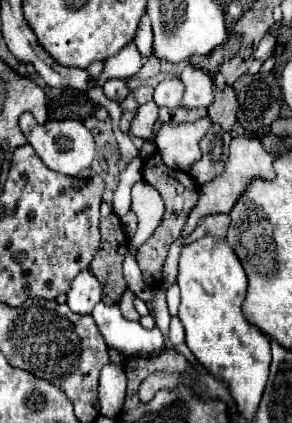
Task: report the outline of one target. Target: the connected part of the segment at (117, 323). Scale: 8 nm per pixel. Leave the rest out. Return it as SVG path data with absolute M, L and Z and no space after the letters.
M98 302L96 308L92 310L92 318L94 318L96 328L100 330L102 338L106 340L106 344L112 346L112 348L116 348L116 350L120 350L120 352L124 352L124 354L130 356L130 358L134 358L134 356L144 356L144 358L150 358L150 356L152 356L152 358L154 358L154 356L160 356L160 354L168 348L168 344L174 344L174 346L184 344L184 328L182 328L182 322L180 322L178 316L174 316L174 318L170 320L168 338L166 338L164 332L162 332L160 328L156 328L156 326L154 326L152 330L148 330L148 328L144 328L140 322L130 322L130 320L126 320L126 318L120 314L120 310L118 310L116 304L108 306L108 304L104 304L104 302Z

